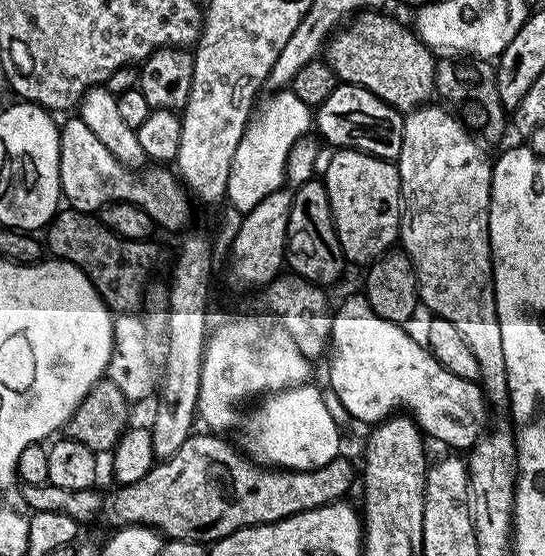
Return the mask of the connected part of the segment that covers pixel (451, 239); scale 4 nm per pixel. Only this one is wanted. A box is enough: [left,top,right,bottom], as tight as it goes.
[397,102,511,414]

